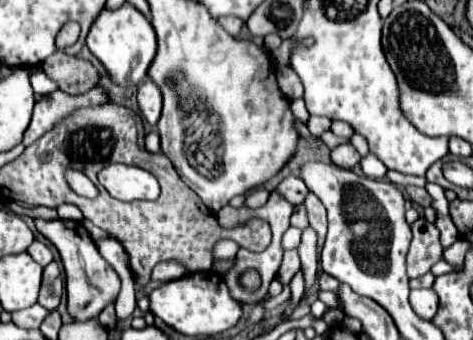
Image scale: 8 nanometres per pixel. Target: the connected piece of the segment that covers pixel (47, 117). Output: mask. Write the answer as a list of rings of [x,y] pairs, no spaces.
[[[93,87],[89,93],[75,95],[75,97],[63,91],[53,91],[53,93],[43,95],[35,103],[31,123],[23,137],[23,145],[27,147],[35,143],[43,133],[59,125],[59,121],[63,121],[63,117],[69,117],[75,109],[89,107],[89,105],[105,105],[105,103],[109,103],[109,95],[103,87]]]

